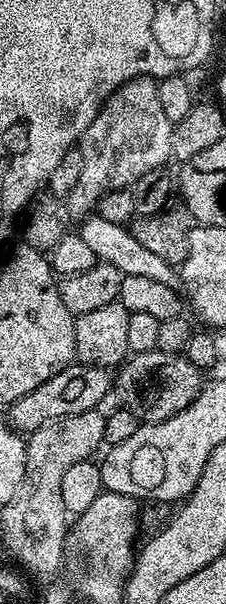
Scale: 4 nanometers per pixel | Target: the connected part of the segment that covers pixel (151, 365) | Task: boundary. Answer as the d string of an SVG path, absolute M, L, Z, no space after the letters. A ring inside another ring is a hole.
M154 349L144 353L131 353L117 373L117 385L131 396L130 404L139 407L144 401L151 405L154 418L165 420L193 403L205 382L204 374L185 355Z

